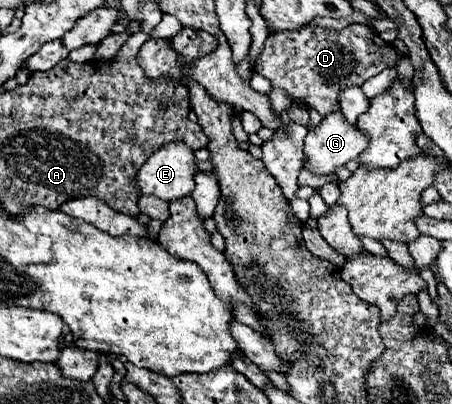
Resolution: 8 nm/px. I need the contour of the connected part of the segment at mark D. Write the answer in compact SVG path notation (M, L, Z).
M349 24L343 30L321 26L305 26L299 30L285 30L269 34L265 48L255 62L255 70L263 74L273 88L281 88L287 96L307 108L317 110L321 116L339 112L339 92L351 86L361 86L371 76L385 68L395 68L403 54L381 40L381 36L363 24Z

